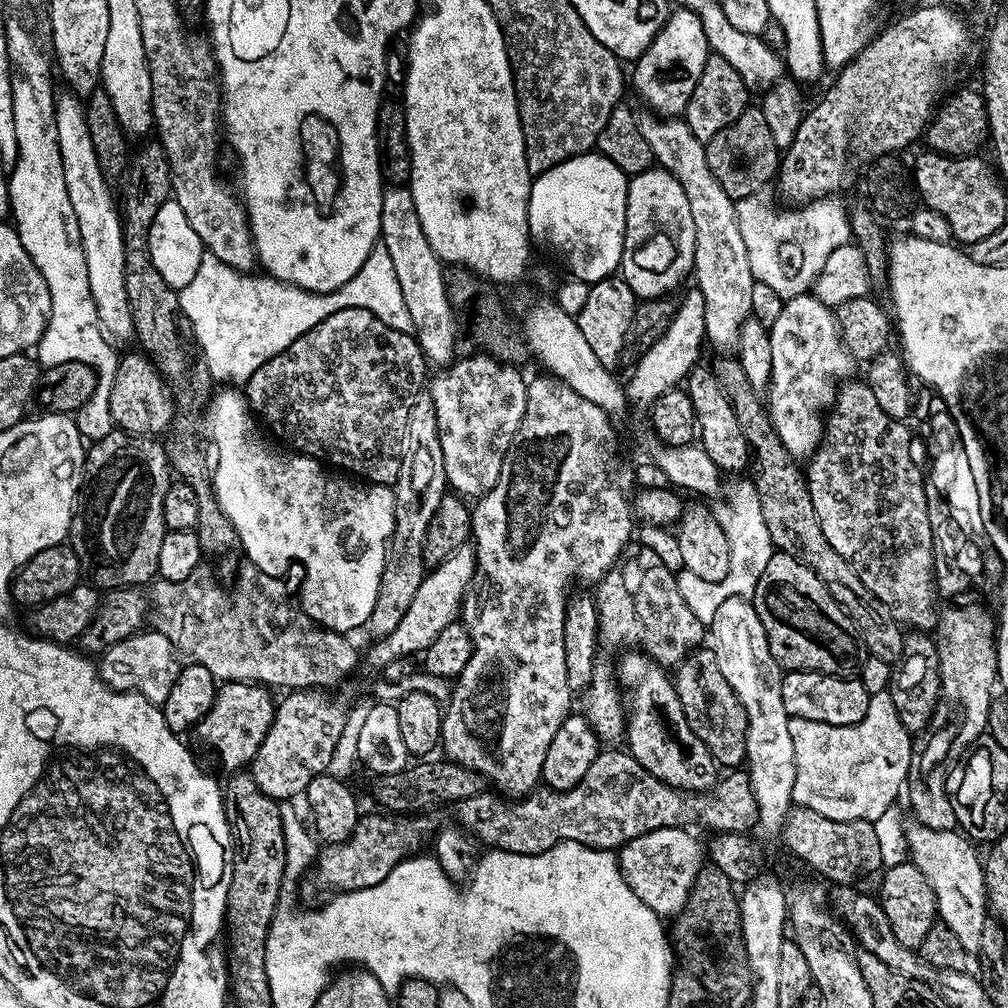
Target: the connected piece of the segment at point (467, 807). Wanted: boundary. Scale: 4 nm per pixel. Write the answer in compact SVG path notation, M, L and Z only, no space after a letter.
M603 749L590 764L581 782L568 792L555 792L547 786L537 787L527 796L519 798L505 798L495 791L485 790L476 796L465 800L457 800L454 805L456 811L455 823L464 828L485 849L498 852L513 852L523 856L542 854L564 841L578 842L580 845L604 851L618 850L628 841L640 837L650 830L662 828L691 827L695 821L710 828L712 832L738 833L740 835L751 833L759 825L757 800L754 798L753 788L750 786L747 771L729 771L717 781L715 787L706 792L688 792L672 787L654 778L640 763L625 749Z

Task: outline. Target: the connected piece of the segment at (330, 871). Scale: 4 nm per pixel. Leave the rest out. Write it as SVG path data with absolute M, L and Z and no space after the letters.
M383 814L384 816L361 815L360 821L354 826L354 834L346 842L341 844L329 844L319 849L318 855L310 871L299 881L300 900L304 906L316 906L321 903L323 894L327 888L333 888L333 893L354 892L357 888L369 888L386 878L394 866L398 866L403 860L408 859L410 854L421 851L424 843L429 843L433 835L432 820L428 814Z

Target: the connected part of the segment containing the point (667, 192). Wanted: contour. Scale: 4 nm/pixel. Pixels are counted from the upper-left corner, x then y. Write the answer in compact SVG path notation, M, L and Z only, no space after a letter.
M659 166L631 177L626 216L620 267L622 279L637 299L669 295L687 275L691 275L694 258L694 218L682 186Z

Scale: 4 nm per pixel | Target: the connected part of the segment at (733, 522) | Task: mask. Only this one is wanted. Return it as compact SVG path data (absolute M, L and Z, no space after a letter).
M746 476L735 480L738 481L731 488L729 485L724 498L713 501L714 504L710 506L712 516L726 534L727 542L730 544L731 562L726 578L718 582L708 582L689 568L683 567L676 572L678 592L685 599L687 608L692 610L694 616L706 626L712 624L714 615L728 598L738 595L745 598L752 596L759 578L762 578L767 563L776 551L766 527L755 481L749 477L746 479Z

